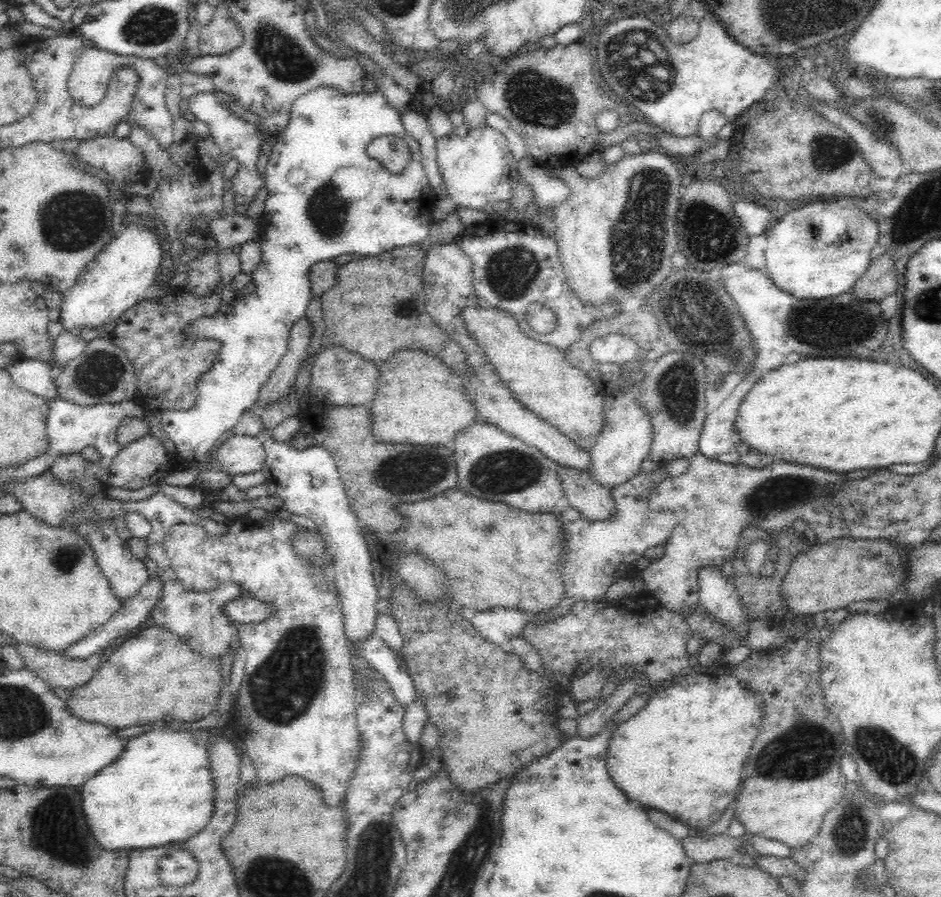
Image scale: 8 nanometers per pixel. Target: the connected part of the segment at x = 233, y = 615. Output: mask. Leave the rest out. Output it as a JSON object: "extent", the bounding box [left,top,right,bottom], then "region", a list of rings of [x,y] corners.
{"extent":[222,597,272,625],"region":[[[238,597],[230,600],[222,606],[222,611],[232,625],[242,623],[258,623],[271,616],[272,609],[258,602],[254,597]]]}

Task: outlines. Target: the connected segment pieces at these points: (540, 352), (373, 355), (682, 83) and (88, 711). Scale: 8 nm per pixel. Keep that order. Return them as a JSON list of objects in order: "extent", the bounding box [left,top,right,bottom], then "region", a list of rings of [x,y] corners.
[{"extent":[460,304,604,451],"region":[[[486,304],[466,306],[460,310],[460,317],[466,331],[487,357],[502,385],[512,391],[515,400],[518,400],[530,413],[556,427],[566,438],[574,441],[577,447],[589,451],[595,445],[604,424],[604,400],[598,393],[600,386],[593,384],[584,371],[570,365],[565,352],[554,349],[533,336],[526,336],[508,310],[500,310]]]},{"extent":[321,247,472,378],"region":[[[398,247],[371,257],[354,258],[337,270],[336,284],[321,296],[325,341],[379,364],[398,352],[422,351],[442,360],[454,373],[472,378],[466,350],[442,330],[426,310],[422,270],[426,249]]]},{"extent":[594,13,774,136],"region":[[[713,13],[700,21],[700,32],[686,44],[670,38],[666,25],[658,25],[648,18],[622,18],[611,24],[604,24],[594,36],[596,63],[606,84],[616,96],[632,102],[646,114],[646,122],[657,126],[666,134],[674,136],[696,135],[702,114],[706,111],[720,111],[729,121],[743,115],[754,103],[765,98],[766,91],[774,80],[774,67],[765,55],[756,54],[742,46],[724,28],[721,20]]]},{"extent":[67,625,223,728],"region":[[[158,625],[146,628],[140,638],[130,638],[84,686],[70,691],[67,707],[74,716],[89,723],[126,728],[154,720],[194,722],[218,706],[223,676],[220,660],[198,654],[173,632]]]}]

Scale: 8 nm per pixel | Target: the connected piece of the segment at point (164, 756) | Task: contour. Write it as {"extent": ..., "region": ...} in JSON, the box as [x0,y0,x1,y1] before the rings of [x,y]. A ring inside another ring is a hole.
{"extent":[81,724,214,851],"region":[[[172,724],[150,726],[140,736],[130,738],[126,750],[94,778],[81,784],[82,806],[90,830],[98,844],[110,851],[146,849],[170,843],[188,841],[198,832],[206,830],[213,818],[214,784],[209,759],[209,734],[206,729],[180,730]]]}

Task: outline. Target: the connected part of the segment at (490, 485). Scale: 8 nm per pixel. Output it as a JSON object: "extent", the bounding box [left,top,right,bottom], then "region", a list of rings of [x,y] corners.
{"extent":[454,423,563,513],"region":[[[474,423],[466,427],[454,440],[454,454],[458,464],[458,490],[466,490],[472,496],[482,500],[506,503],[518,510],[531,513],[550,513],[563,496],[561,481],[558,479],[557,462],[546,458],[533,446],[522,442],[519,438],[500,430],[490,423]]]}

